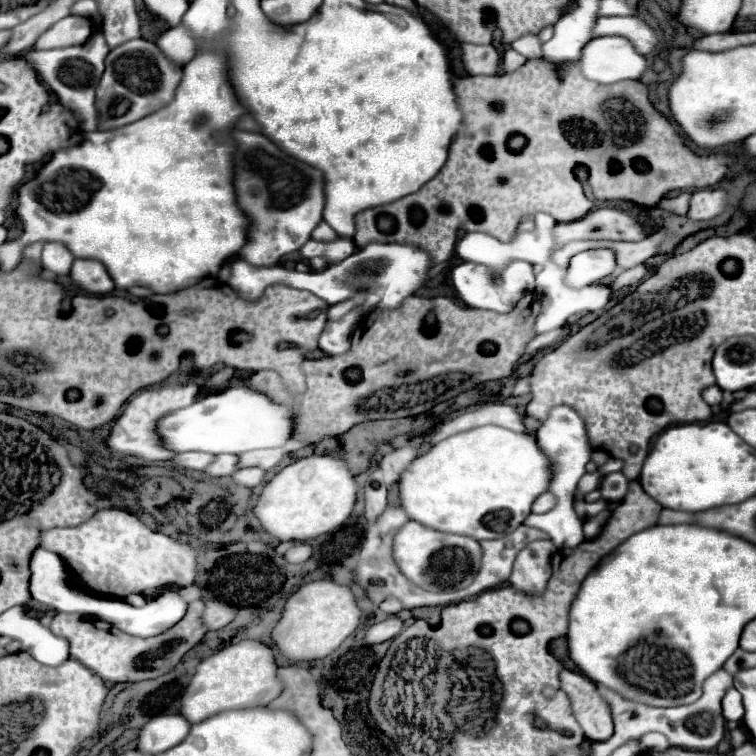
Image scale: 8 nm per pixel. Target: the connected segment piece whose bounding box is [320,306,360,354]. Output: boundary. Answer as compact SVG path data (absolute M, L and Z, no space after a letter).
M360 306L352 308L342 320L326 322L326 328L320 336L320 350L326 354L344 354L350 348L352 332L360 318Z

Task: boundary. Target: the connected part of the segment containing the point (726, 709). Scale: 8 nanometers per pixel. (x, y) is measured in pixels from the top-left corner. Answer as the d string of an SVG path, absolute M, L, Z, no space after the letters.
M730 688L726 692L726 696L722 698L722 714L726 720L740 720L742 718L742 714L744 714L742 696L736 688Z

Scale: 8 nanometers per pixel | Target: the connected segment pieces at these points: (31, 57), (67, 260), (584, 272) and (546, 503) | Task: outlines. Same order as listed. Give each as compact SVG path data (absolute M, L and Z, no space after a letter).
M94 32L82 46L54 48L54 50L34 50L20 56L38 78L58 96L60 104L74 112L80 128L84 132L96 130L96 108L94 108L94 90L98 86L98 74L102 74L106 58L106 40L100 32Z
M50 242L42 248L42 268L58 274L58 276L64 276L70 272L68 264L72 266L72 260L74 256L58 242Z
M604 248L586 250L570 260L566 268L564 284L570 288L584 288L610 276L614 270L616 270L616 262L612 250L604 250Z
M544 492L544 494L540 494L540 496L534 500L532 512L534 512L534 514L544 514L544 512L548 512L552 506L554 506L554 496L552 496L550 492Z

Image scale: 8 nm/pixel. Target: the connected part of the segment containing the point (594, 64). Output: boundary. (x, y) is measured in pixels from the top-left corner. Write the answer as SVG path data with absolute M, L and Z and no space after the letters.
M592 38L580 52L578 70L584 78L614 84L620 80L638 80L646 68L640 56L626 38Z

